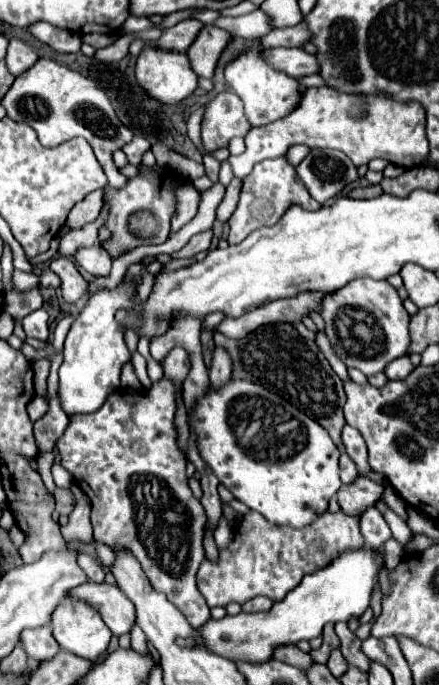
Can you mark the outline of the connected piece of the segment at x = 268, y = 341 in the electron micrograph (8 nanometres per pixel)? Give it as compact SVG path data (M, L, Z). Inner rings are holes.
M279 322L257 328L241 340L229 340L225 336L215 334L215 346L227 348L233 360L231 376L235 380L253 380L255 384L265 386L267 390L283 396L291 404L295 404L301 412L319 422L333 438L337 446L341 446L341 430L345 426L343 404L345 390L339 376L329 366L323 352L317 348L313 340L303 338L291 324Z

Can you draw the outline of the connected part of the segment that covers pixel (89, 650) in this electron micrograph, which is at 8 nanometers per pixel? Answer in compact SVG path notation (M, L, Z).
M67 598L55 608L51 622L53 636L63 650L85 660L97 660L107 652L111 630L89 604Z

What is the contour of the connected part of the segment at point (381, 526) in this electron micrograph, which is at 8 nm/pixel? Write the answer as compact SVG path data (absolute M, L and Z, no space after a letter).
M373 506L361 516L359 528L361 528L365 546L369 548L380 548L391 537L387 522Z

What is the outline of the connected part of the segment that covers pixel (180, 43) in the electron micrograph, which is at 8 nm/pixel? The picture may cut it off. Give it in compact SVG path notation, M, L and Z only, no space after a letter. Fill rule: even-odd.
M187 18L187 20L181 20L179 24L175 24L173 28L167 28L163 32L163 36L159 40L155 40L153 44L155 46L159 44L159 48L185 52L195 42L195 36L199 34L201 28L203 28L203 22L199 22L195 18Z

